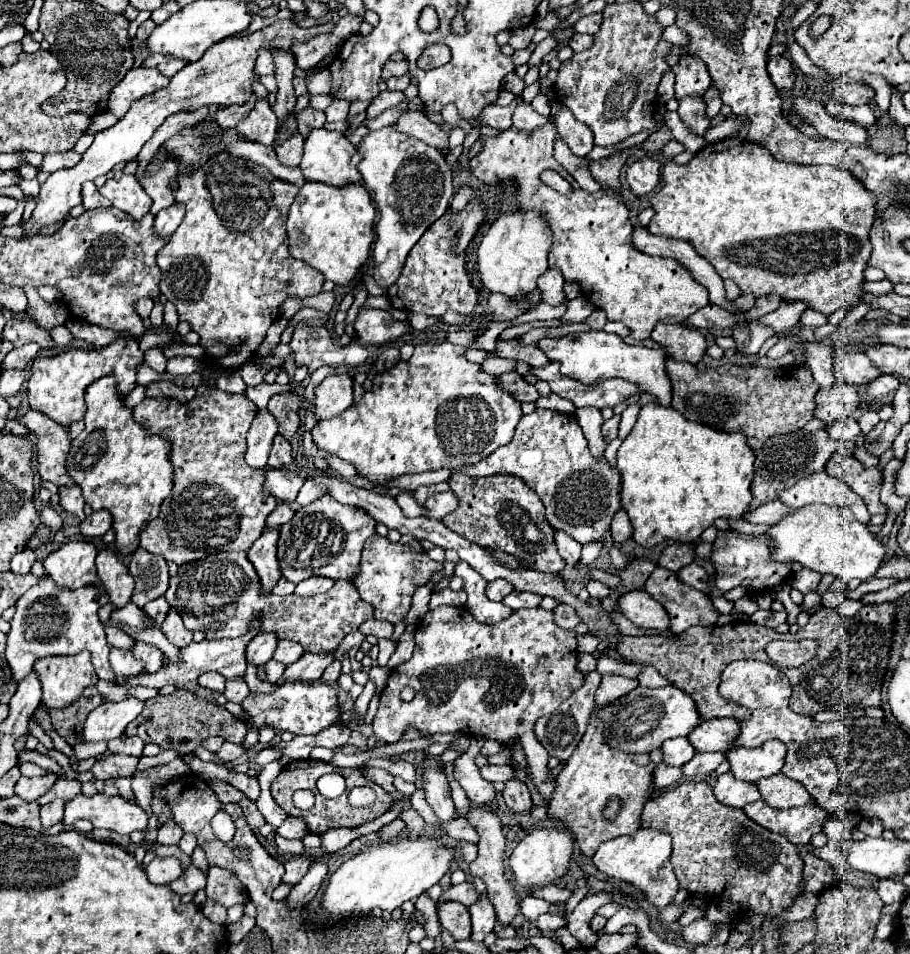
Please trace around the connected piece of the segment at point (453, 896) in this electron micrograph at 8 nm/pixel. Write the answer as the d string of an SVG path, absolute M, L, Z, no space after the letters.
M466 881L460 885L452 885L446 893L440 895L440 901L460 901L462 905L470 907L478 901L478 891L470 881Z

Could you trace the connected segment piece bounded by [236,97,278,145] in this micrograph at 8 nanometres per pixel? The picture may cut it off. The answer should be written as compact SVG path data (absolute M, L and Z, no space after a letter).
M264 97L256 101L254 111L250 111L250 115L236 127L236 131L250 141L272 145L276 137L276 125L278 125L278 119L268 103L268 97Z

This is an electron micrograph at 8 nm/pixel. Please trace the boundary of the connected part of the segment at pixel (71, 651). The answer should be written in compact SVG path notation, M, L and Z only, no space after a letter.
M44 575L18 599L14 619L10 621L12 629L8 633L6 647L6 661L12 669L16 683L20 683L26 675L32 673L32 665L36 659L50 655L76 655L80 651L90 651L90 661L100 679L114 679L114 673L108 663L110 647L106 641L104 623L98 617L98 593L100 591L96 585L66 591L66 587L58 587L58 583L50 579L50 575Z

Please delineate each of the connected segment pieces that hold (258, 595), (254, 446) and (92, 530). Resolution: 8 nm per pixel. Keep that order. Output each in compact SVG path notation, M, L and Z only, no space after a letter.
M244 551L214 553L204 559L182 565L178 575L170 579L166 599L182 615L184 627L190 631L202 631L206 635L206 639L238 637L238 635L242 635L242 631L246 631L246 627L250 627L250 623L254 623L254 615L260 615L262 623L258 627L258 633L274 631L274 635L278 635L278 639L296 641L308 653L332 653L350 631L356 631L360 627L360 623L364 623L366 619L374 619L374 609L360 599L358 589L354 587L352 581L336 581L330 587L330 591L326 591L322 595L314 595L314 597L262 595L262 585L258 583L254 565L246 559Z
M260 409L246 435L246 441L248 441L246 463L250 467L258 467L258 469L266 467L268 451L276 433L278 433L278 421L274 421L274 417L270 417L266 409Z
M94 511L90 517L86 517L86 521L82 521L80 531L86 537L98 537L104 535L110 527L112 527L110 511Z

